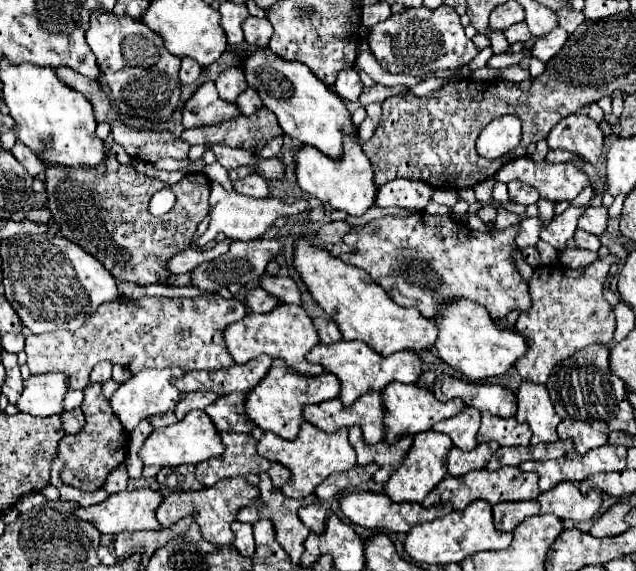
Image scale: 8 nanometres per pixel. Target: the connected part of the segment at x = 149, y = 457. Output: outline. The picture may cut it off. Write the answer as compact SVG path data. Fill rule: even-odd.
M191 410L183 420L179 420L173 426L165 426L165 428L157 428L153 430L141 450L139 450L139 458L143 460L145 466L181 466L181 464L201 464L203 460L215 458L223 454L223 442L219 440L219 432L217 428L211 424L209 416L203 410Z

